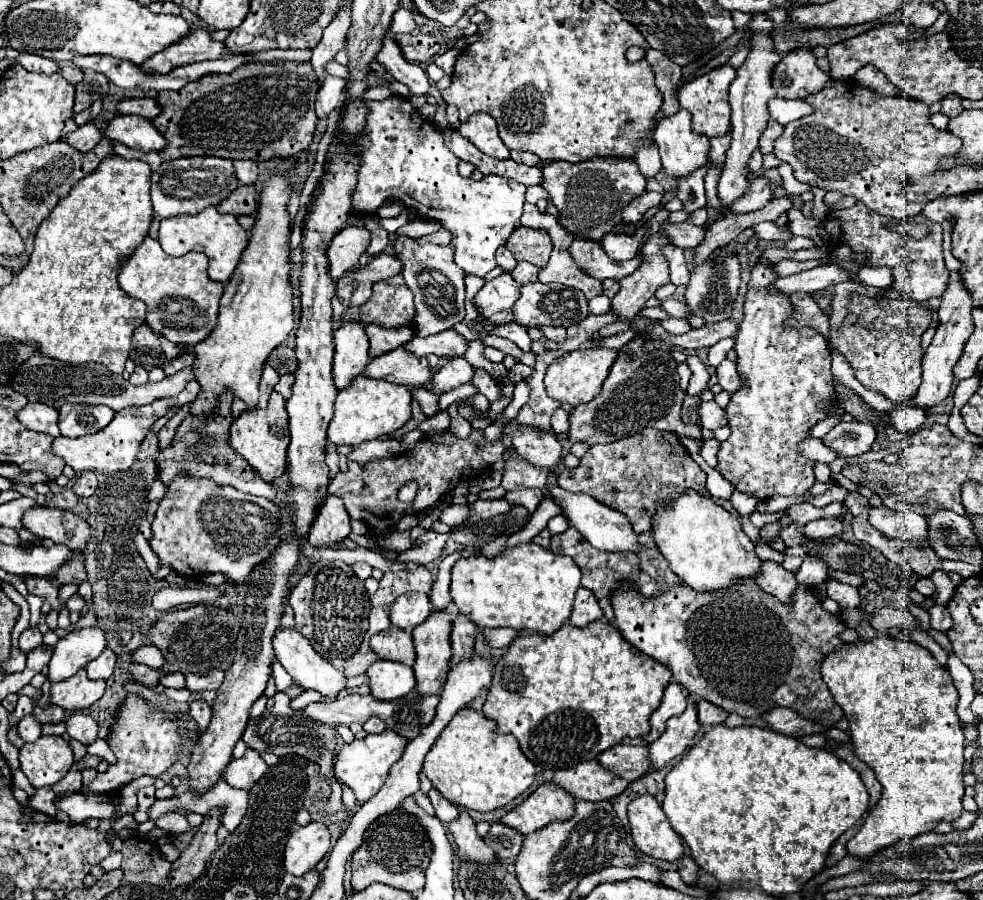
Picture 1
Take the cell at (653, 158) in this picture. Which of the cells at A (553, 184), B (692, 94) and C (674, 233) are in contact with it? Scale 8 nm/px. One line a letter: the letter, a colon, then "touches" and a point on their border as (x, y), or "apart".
A: touches (639, 168)
B: apart
C: apart

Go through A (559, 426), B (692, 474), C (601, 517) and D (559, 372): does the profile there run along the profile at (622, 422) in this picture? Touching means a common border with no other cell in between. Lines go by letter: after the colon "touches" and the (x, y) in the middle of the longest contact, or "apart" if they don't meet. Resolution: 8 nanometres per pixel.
A: touches (569, 423)
B: touches (637, 432)
C: apart
D: touches (601, 385)

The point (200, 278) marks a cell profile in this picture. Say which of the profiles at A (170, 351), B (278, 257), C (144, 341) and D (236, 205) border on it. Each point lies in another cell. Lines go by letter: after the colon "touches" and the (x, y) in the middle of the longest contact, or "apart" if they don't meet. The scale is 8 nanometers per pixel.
A: touches (169, 339)
B: touches (216, 320)
C: touches (150, 327)
D: apart

